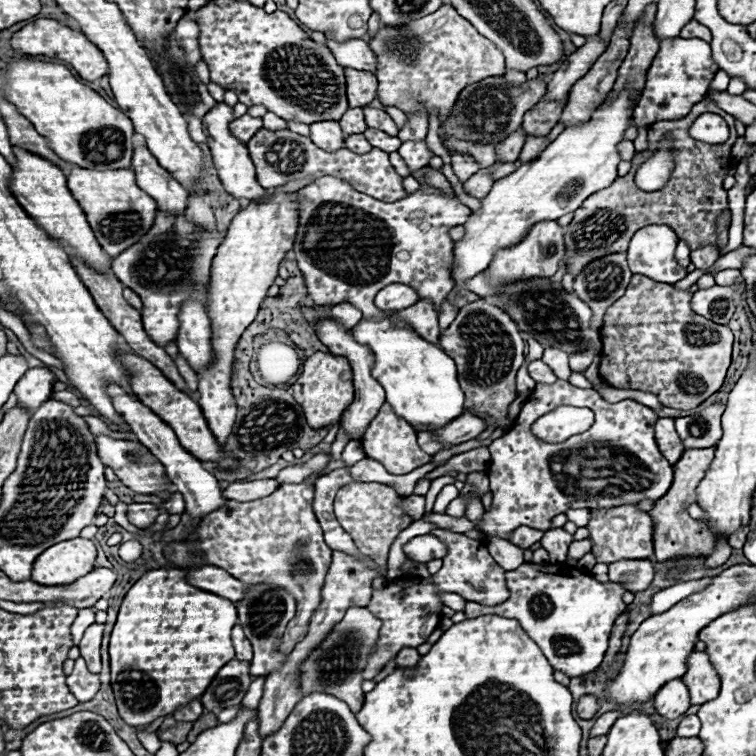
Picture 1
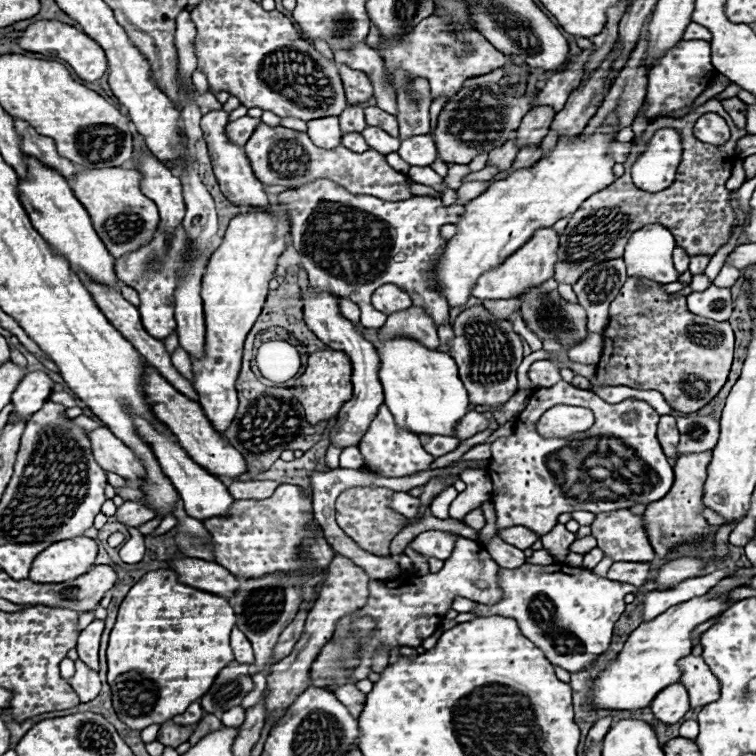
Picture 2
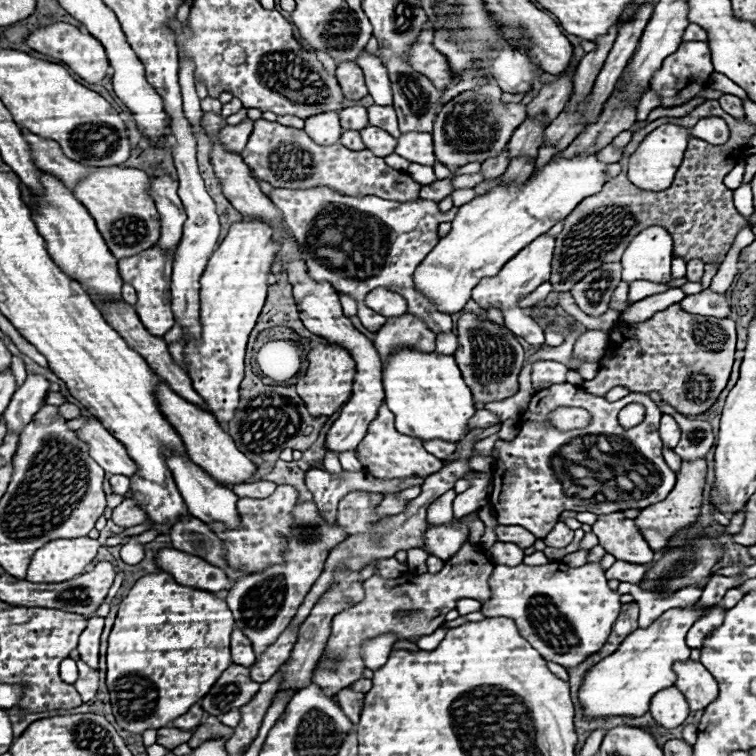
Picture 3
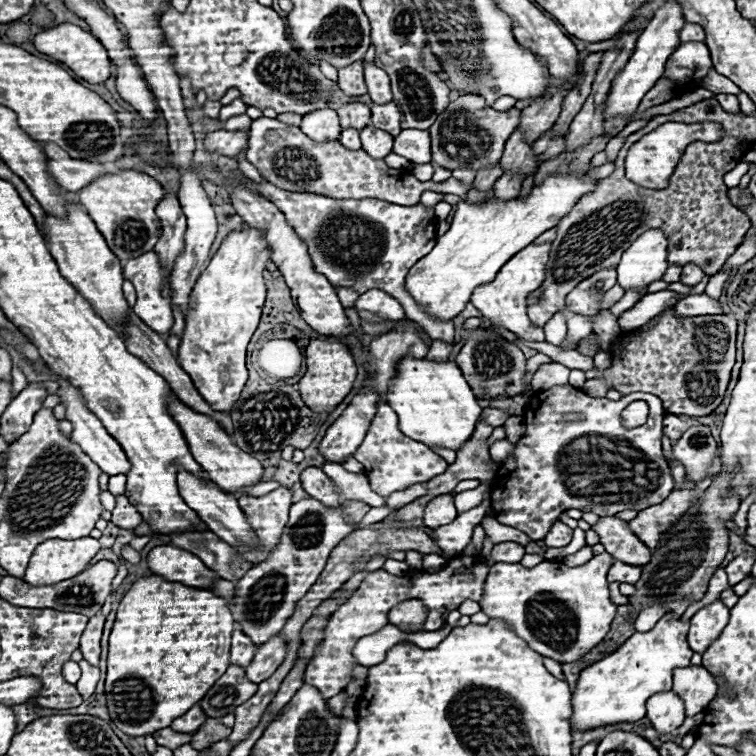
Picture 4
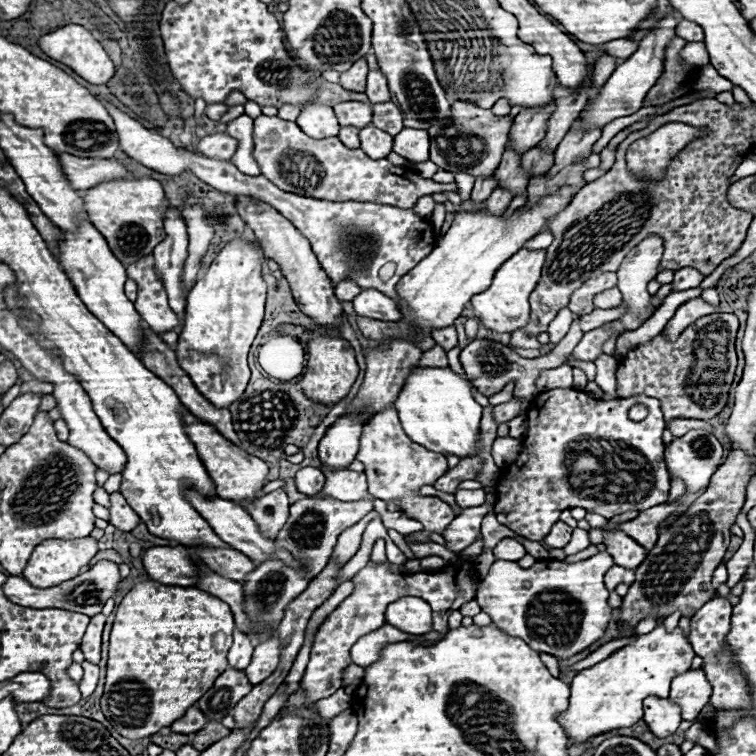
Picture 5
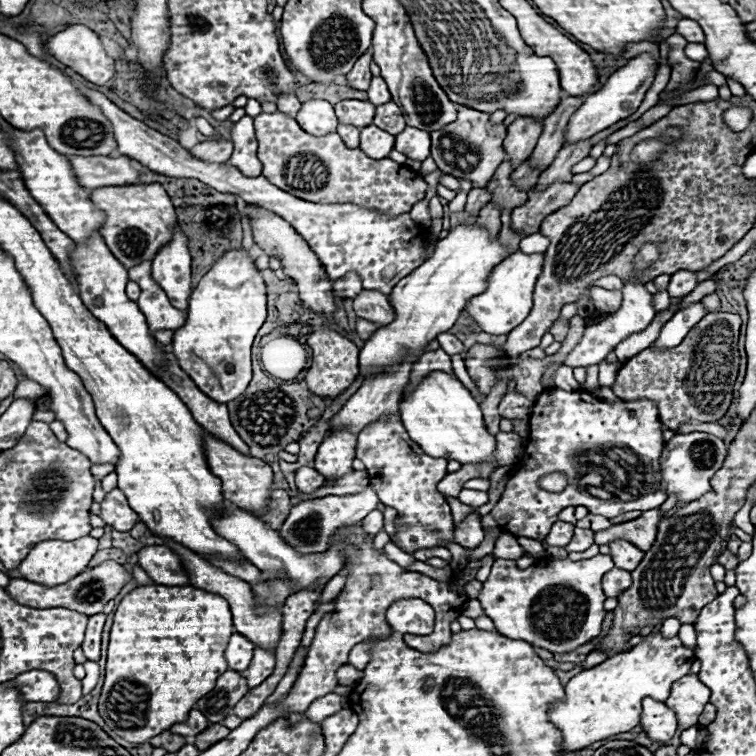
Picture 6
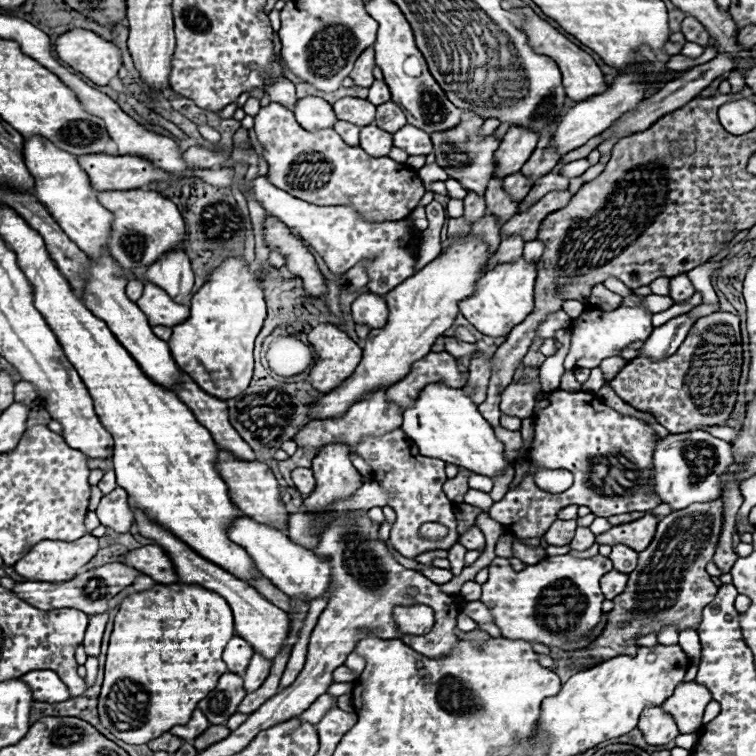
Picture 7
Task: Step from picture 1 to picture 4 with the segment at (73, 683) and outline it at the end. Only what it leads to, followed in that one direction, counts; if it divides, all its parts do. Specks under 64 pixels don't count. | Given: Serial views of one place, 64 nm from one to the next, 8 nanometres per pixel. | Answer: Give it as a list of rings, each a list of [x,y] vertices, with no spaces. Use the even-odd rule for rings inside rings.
[[[86,660],[78,662],[82,668],[82,678],[76,682],[76,688],[80,690],[82,698],[90,698],[94,694],[94,688],[98,684],[98,668],[90,666]]]

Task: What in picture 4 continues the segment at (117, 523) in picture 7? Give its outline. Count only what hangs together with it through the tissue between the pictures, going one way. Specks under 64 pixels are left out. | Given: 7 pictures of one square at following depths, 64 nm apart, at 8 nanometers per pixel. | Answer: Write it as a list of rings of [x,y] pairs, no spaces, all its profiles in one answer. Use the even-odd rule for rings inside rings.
[[[116,496],[116,508],[112,510],[112,522],[124,530],[134,530],[140,522],[142,516],[140,512],[128,502],[126,496]]]

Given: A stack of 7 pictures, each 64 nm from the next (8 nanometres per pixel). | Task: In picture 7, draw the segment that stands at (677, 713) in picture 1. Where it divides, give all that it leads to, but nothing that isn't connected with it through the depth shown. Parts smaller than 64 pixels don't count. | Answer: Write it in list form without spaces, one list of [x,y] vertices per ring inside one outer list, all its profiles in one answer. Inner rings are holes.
[[[660,706],[644,710],[638,720],[638,730],[650,746],[664,746],[678,736],[676,724],[668,714],[664,714],[664,710],[660,710]]]

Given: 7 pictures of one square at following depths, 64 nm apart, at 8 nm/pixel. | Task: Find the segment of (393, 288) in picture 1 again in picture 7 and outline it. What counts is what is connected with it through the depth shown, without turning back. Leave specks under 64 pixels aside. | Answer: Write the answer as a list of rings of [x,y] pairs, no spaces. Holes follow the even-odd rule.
[[[360,294],[352,304],[352,316],[356,324],[364,324],[370,328],[382,328],[388,318],[388,308],[384,298],[378,294]]]

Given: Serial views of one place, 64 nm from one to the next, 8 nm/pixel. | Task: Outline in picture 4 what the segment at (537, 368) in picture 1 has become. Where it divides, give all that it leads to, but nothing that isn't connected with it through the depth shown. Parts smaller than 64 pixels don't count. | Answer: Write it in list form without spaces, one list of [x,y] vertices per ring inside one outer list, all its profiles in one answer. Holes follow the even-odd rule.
[[[558,362],[552,364],[542,364],[534,378],[532,378],[532,390],[540,392],[540,390],[548,390],[552,386],[566,386],[568,384],[568,376],[570,376],[570,368],[562,366]]]

